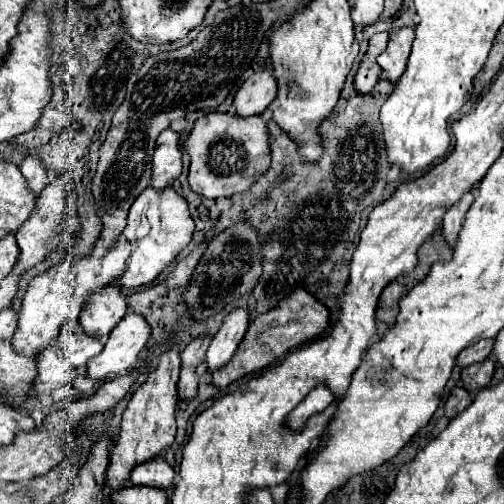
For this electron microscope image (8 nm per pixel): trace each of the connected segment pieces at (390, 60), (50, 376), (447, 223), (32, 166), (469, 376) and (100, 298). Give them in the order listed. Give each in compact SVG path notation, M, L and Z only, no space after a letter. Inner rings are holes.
M404 26L398 30L390 30L388 46L378 56L378 64L380 64L380 68L384 68L388 72L390 82L396 82L404 74L412 40L414 40L414 28Z
M52 344L38 358L38 382L62 382L68 384L76 376L76 368L64 358L62 350Z
M470 190L468 194L464 194L464 198L460 202L456 202L456 206L446 210L442 220L444 220L444 236L450 242L450 246L454 246L454 242L458 238L458 232L460 232L460 226L462 226L462 220L464 220L464 214L470 208L472 202L474 202L474 194Z
M26 158L20 166L20 172L24 174L24 178L28 182L28 188L34 194L40 194L42 188L48 184L48 176L46 176L44 168L40 166L40 160L36 160L36 158Z
M486 358L484 362L472 364L472 366L462 370L464 388L468 392L476 392L480 388L486 388L490 384L490 380L492 380L492 374L494 374L494 362L490 358Z
M104 286L104 290L88 296L88 302L80 312L80 326L86 334L106 340L126 314L126 308L126 300L118 286Z

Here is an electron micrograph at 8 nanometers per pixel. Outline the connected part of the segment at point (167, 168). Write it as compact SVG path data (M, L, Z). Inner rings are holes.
M174 128L164 130L156 140L154 168L152 168L152 186L156 190L166 188L182 172L182 150L180 150L180 132Z

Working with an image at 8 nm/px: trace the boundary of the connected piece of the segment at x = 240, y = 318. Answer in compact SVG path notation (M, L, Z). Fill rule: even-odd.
M234 308L232 312L228 312L222 320L220 330L216 332L206 358L208 358L208 370L218 370L220 366L228 364L228 360L234 356L238 344L242 342L246 330L250 324L250 316L246 308Z

